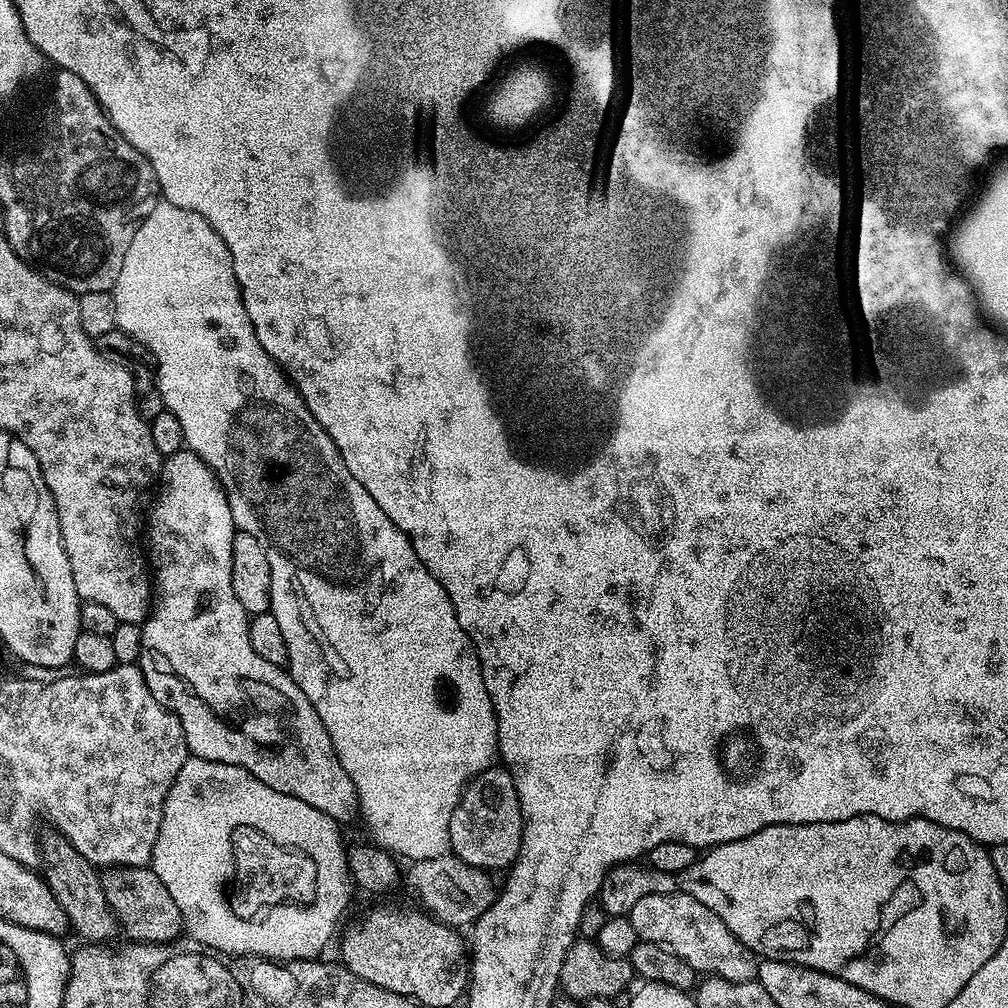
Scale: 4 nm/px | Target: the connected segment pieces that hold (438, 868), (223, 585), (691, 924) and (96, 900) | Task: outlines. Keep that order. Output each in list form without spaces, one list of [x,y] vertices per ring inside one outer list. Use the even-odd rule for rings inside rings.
[[[454,855],[418,860],[409,868],[412,869],[409,872],[407,869],[406,884],[408,880],[413,894],[420,896],[427,915],[439,924],[447,924],[449,928],[460,930],[463,929],[463,924],[471,925],[496,901],[498,888],[497,885],[492,885],[492,880],[488,877],[491,875],[483,868],[472,868]],[[456,892],[464,899],[464,904],[456,904]]]
[[[181,450],[174,453],[173,456],[163,457],[158,480],[158,491],[155,493],[155,496],[157,495],[156,505],[153,508],[151,505],[146,516],[146,540],[148,536],[149,548],[147,551],[150,553],[151,567],[155,569],[154,599],[150,604],[148,618],[142,625],[142,646],[144,648],[140,651],[145,681],[153,692],[153,696],[160,701],[166,701],[168,708],[173,710],[177,718],[181,720],[188,750],[192,756],[201,756],[202,759],[210,762],[244,768],[251,776],[255,776],[258,782],[270,786],[270,790],[297,796],[302,802],[310,802],[310,806],[314,806],[316,810],[322,810],[324,814],[338,822],[352,820],[355,816],[357,819],[360,812],[360,799],[356,793],[356,781],[350,778],[350,774],[342,766],[342,762],[330,742],[330,734],[326,730],[326,726],[322,726],[322,718],[318,718],[314,706],[308,701],[306,694],[302,694],[300,687],[293,682],[291,675],[281,665],[266,662],[266,658],[262,658],[262,654],[258,654],[258,650],[250,642],[248,633],[250,613],[244,609],[242,602],[238,602],[238,594],[234,592],[234,582],[232,581],[232,547],[238,529],[230,512],[228,495],[225,494],[224,487],[220,484],[219,475],[197,452]]]
[[[653,894],[639,900],[632,907],[630,919],[641,941],[662,944],[678,954],[698,974],[720,976],[736,984],[746,984],[757,979],[758,957],[744,947],[744,943],[726,926],[726,922],[711,915],[703,904],[691,898],[671,900],[668,896]]]
[[[55,834],[48,841],[43,841],[42,856],[48,859],[46,879],[58,902],[68,915],[71,931],[77,932],[84,942],[108,942],[118,932],[116,916],[110,910],[104,893],[104,881],[97,866],[78,852],[76,847],[65,840],[63,835]]]

